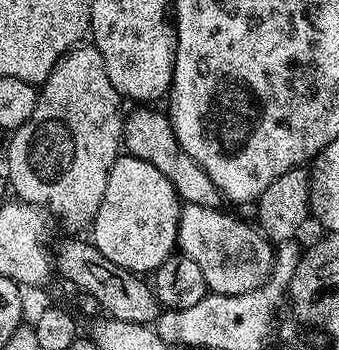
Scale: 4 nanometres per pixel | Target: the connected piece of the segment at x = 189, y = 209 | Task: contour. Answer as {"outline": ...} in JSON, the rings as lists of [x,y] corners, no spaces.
{"outline":[[[183,204],[180,208],[176,242],[206,276],[209,292],[214,294],[249,293],[268,280],[272,272],[274,247],[255,226],[227,215],[220,207]]]}

